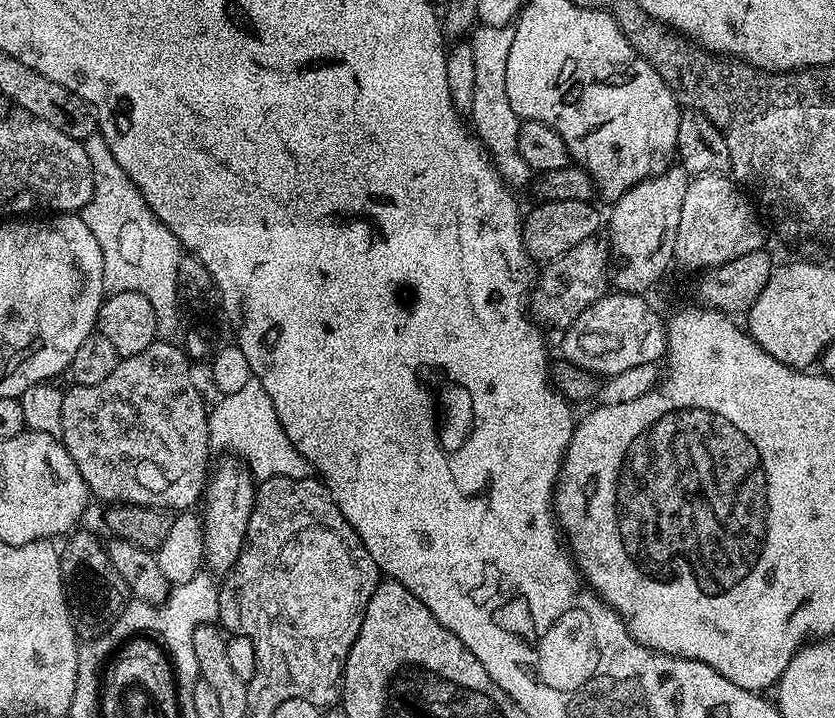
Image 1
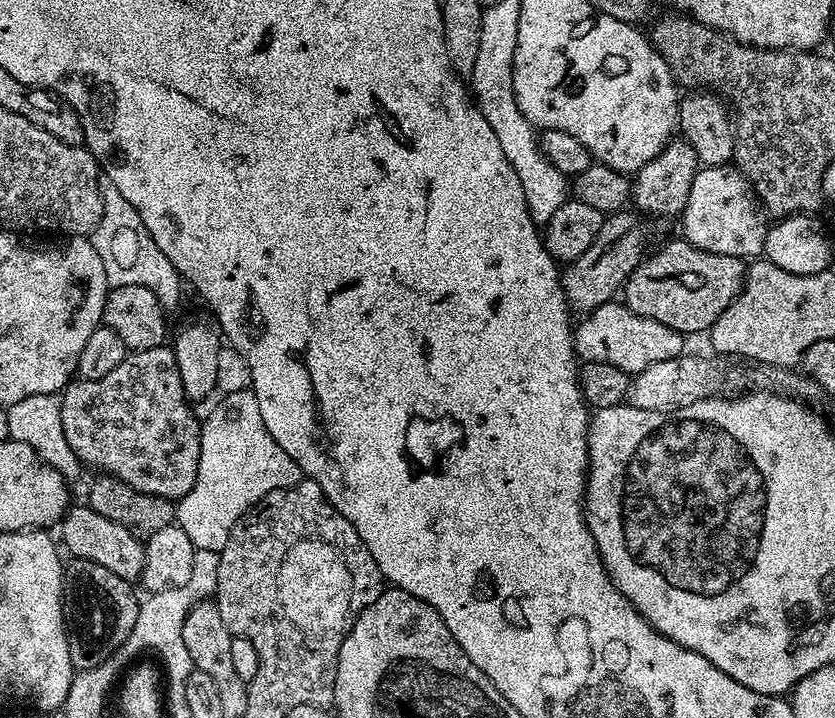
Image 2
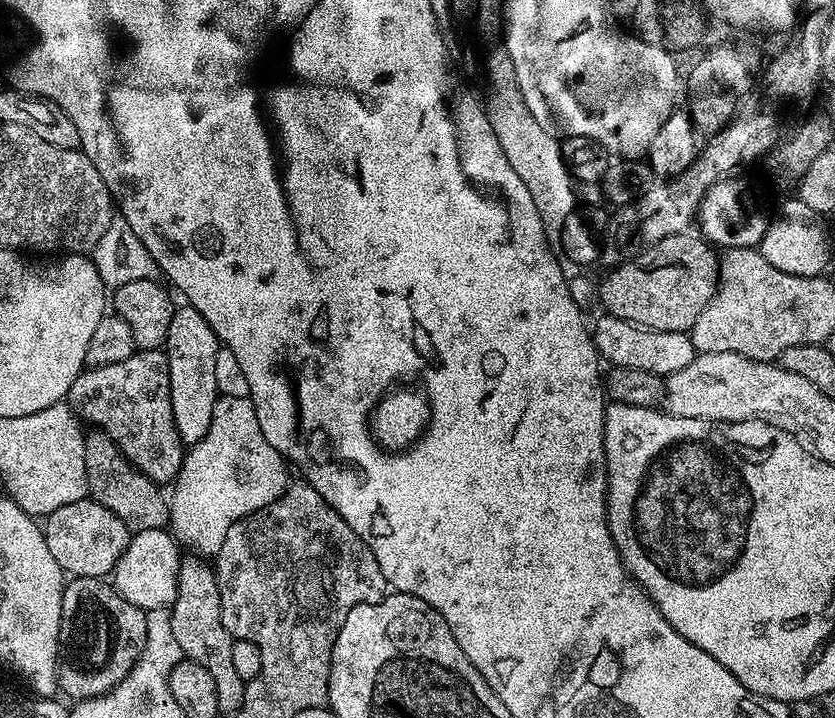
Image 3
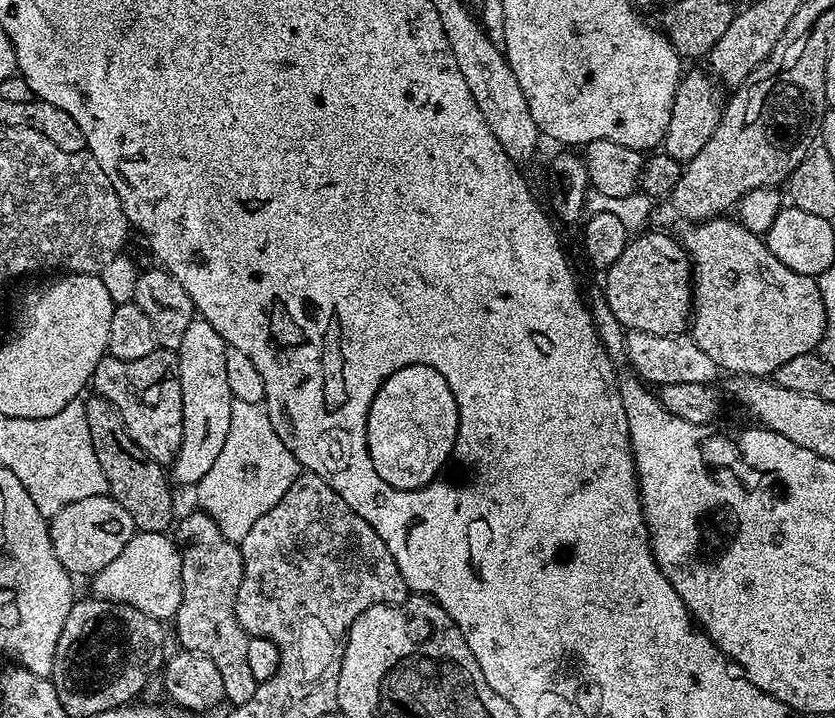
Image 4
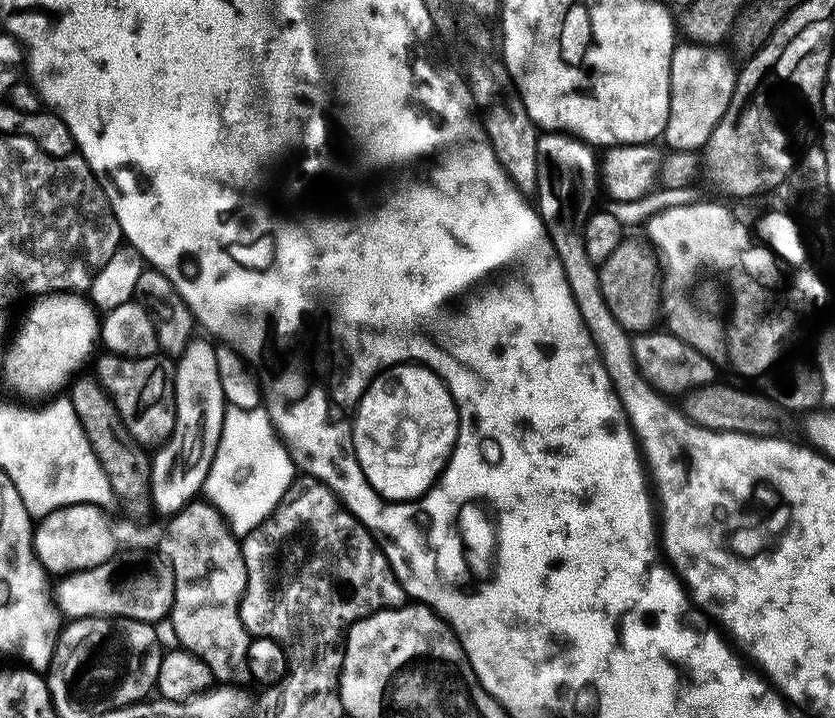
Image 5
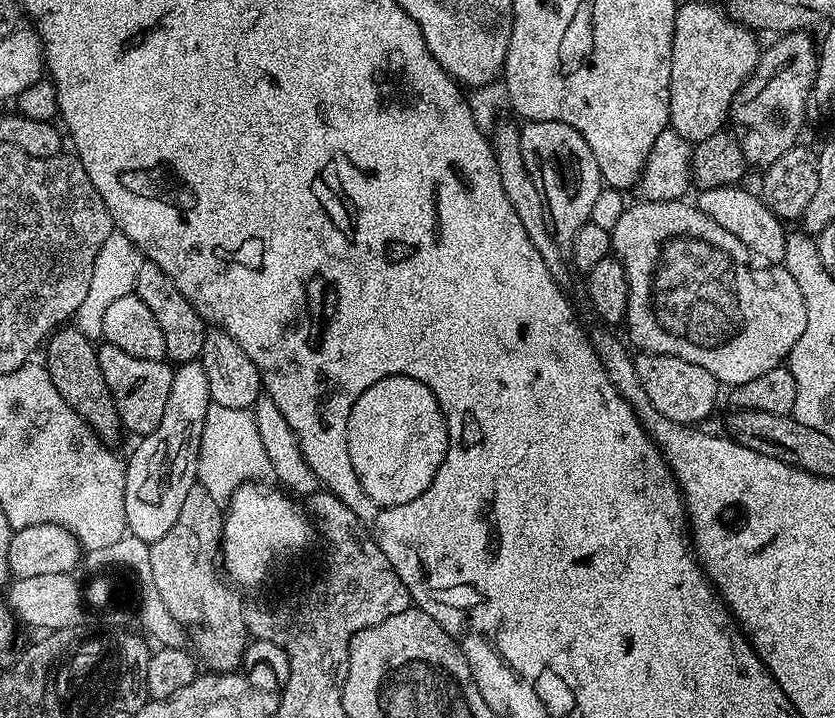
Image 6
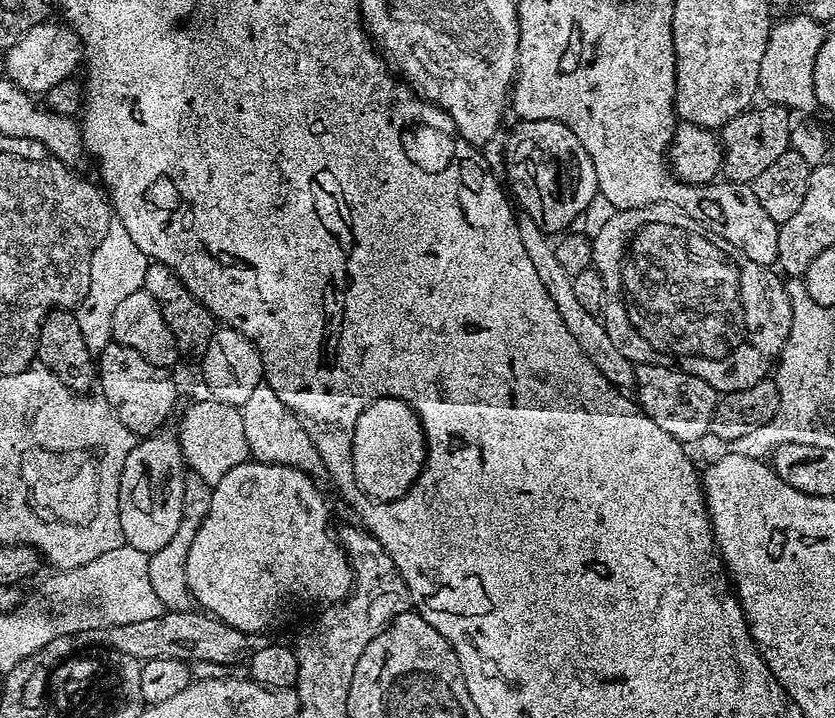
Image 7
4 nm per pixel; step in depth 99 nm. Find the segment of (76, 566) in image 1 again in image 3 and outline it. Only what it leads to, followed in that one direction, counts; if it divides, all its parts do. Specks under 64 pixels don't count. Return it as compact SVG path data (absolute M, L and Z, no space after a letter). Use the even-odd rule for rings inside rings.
M73 576L64 585L62 614L60 615L60 651L58 688L69 696L69 701L89 700L106 694L135 666L137 658L146 646L146 618L148 612L134 606L118 594L118 590L107 579L98 576Z

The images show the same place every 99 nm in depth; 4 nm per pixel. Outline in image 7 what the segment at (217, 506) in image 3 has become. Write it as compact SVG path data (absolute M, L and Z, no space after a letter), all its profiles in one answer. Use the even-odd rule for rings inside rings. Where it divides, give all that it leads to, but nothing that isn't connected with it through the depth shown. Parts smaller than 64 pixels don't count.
M211 398L203 399L190 405L181 418L178 439L187 467L196 472L198 478L213 485L222 478L222 474L234 470L234 466L245 464L250 455L241 409L234 404L219 404Z

